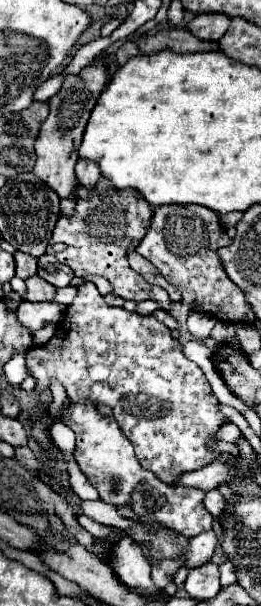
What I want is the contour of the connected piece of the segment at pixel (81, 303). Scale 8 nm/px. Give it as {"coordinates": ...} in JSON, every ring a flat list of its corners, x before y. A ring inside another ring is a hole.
{"coordinates":[[93,283,79,285,79,293,67,307,61,325,57,325,55,337,45,345,31,347,25,357,31,377,37,381,37,395,49,391,49,385,55,379,65,387,71,403,109,405,121,431,133,443,139,463,153,471,161,481,173,483,179,473,201,469,217,457,209,453,205,445,225,423,225,417,217,409,217,399,211,395,203,371,181,353,179,341,173,339,171,331,163,323,159,323,153,315,139,315,137,311,107,305]]}

